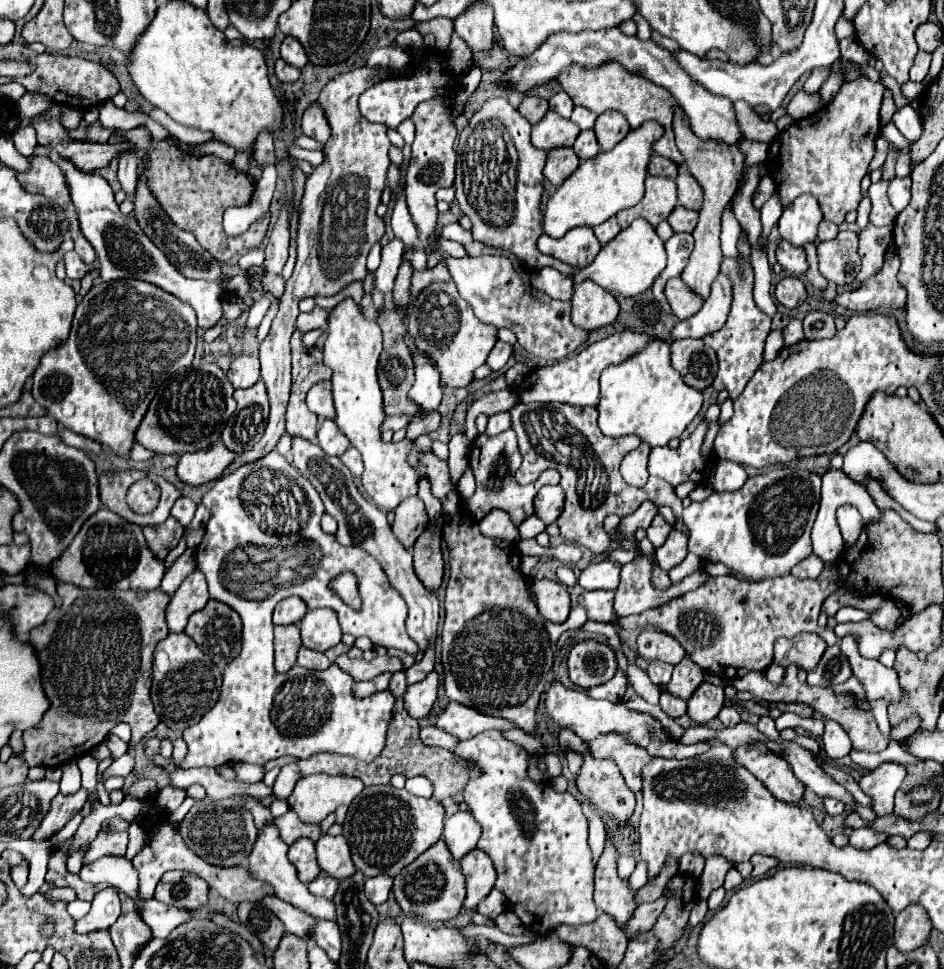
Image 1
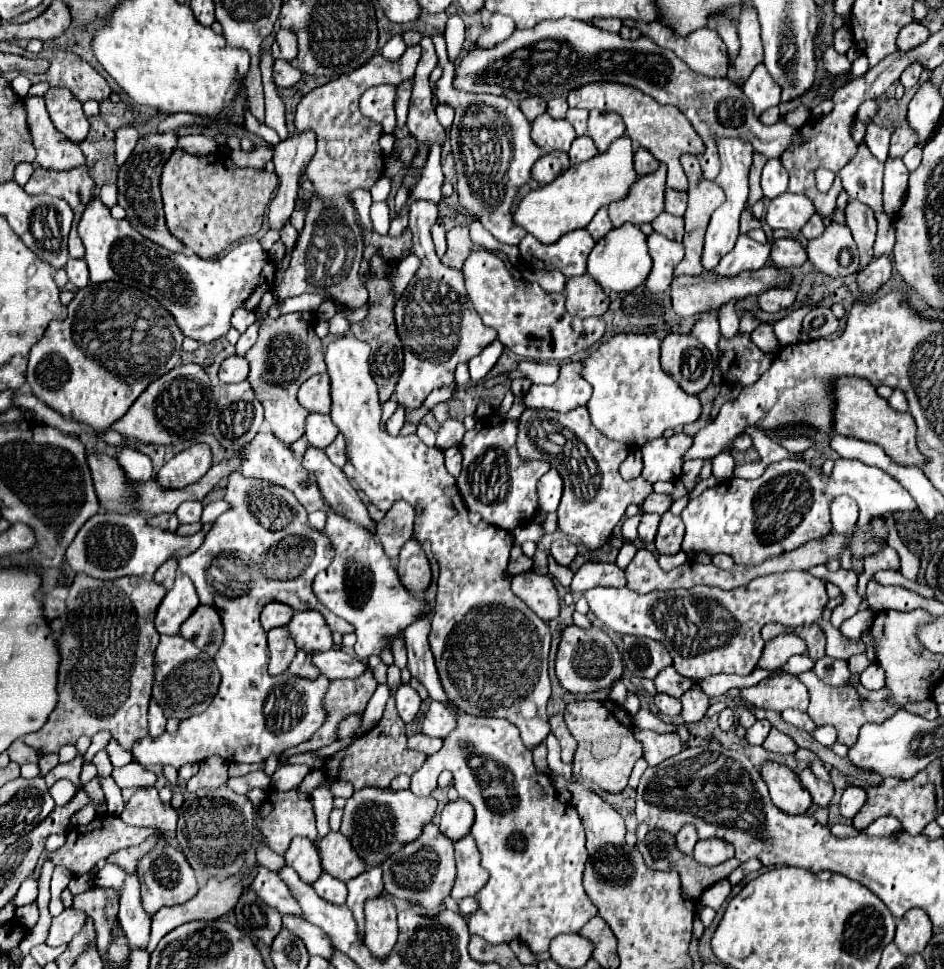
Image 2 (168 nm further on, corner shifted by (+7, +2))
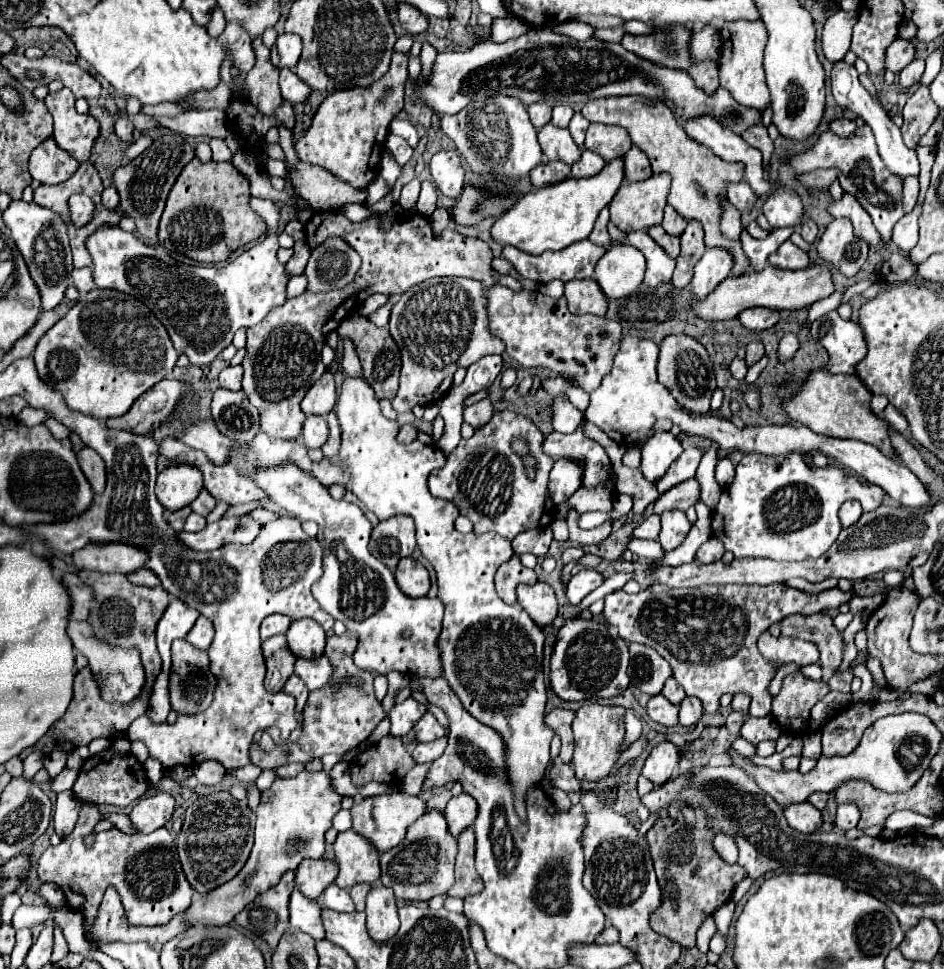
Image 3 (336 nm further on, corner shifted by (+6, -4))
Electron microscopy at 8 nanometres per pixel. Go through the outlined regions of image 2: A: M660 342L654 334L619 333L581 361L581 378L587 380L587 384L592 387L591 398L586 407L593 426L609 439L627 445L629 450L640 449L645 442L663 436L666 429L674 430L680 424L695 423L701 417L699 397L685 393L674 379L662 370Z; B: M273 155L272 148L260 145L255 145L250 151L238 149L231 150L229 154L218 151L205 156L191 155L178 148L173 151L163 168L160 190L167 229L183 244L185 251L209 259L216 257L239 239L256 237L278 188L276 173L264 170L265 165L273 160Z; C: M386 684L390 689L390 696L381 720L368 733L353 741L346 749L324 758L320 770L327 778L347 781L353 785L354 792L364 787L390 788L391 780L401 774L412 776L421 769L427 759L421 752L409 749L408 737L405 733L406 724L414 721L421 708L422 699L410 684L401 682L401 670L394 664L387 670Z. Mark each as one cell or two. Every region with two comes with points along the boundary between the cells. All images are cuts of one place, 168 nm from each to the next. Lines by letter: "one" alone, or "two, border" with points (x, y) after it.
A: one
B: two, border (228, 154), (230, 160), (236, 166), (244, 168), (253, 167), (263, 170)
C: two, border (401, 683), (395, 692), (394, 698), (396, 711), (405, 724)

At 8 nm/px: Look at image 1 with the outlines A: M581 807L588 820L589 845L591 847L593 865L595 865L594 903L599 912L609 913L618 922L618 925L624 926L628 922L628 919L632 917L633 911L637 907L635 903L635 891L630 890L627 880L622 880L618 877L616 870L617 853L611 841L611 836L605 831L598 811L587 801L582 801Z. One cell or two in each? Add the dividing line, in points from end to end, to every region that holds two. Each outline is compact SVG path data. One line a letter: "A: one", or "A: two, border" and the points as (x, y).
A: two, border (608, 835), (602, 851), (595, 866)

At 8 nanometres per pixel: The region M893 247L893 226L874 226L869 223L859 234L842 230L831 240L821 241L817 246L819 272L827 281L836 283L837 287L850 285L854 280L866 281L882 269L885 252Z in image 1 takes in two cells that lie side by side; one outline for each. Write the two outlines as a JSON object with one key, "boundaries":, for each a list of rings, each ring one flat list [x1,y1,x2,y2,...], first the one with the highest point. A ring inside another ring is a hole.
{"boundaries":[[[869,223,858,234,861,269,856,277,860,283,866,281,882,269,885,252,893,247,893,226,874,226]],[[842,230,831,240,817,246,819,272,837,287,850,285,861,269,859,237,854,231]]]}

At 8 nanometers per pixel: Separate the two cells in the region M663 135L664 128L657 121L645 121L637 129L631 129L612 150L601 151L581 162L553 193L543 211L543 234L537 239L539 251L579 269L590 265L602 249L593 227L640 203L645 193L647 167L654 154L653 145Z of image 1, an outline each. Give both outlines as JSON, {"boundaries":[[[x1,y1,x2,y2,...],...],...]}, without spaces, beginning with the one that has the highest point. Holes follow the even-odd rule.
{"boundaries":[[[645,121,644,124,631,129,626,137,619,141,612,150,595,155,587,161,581,162,573,175,570,175,563,185,557,188,553,193,550,201,546,205,546,210,543,211,544,224,543,234,548,234,550,237,559,239,564,236,567,231,574,227,587,226,590,228,601,225,604,221,614,217,620,211,628,209,640,203,642,196,645,193,645,180,648,174,648,165,653,157,653,145,664,135,664,128,657,121]],[[580,226,570,229,559,239,541,234,537,239,537,247,542,254,581,269,594,261,602,249,602,244,594,234,593,228]]]}

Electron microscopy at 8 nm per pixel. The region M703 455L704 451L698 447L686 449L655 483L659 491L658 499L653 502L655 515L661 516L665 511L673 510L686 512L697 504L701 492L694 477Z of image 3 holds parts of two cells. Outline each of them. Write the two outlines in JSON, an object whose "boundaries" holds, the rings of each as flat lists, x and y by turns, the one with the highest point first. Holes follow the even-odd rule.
{"boundaries":[[[698,447,683,451,680,457,670,465,669,471,666,471,662,479,655,483,659,494,665,493,671,487,678,485,678,483,694,478,703,455,705,455,704,451]],[[691,478,688,481,678,483,665,493,659,494,654,503,654,514,661,516,665,511,678,510,686,512,693,507,700,498,700,486,697,479]]]}

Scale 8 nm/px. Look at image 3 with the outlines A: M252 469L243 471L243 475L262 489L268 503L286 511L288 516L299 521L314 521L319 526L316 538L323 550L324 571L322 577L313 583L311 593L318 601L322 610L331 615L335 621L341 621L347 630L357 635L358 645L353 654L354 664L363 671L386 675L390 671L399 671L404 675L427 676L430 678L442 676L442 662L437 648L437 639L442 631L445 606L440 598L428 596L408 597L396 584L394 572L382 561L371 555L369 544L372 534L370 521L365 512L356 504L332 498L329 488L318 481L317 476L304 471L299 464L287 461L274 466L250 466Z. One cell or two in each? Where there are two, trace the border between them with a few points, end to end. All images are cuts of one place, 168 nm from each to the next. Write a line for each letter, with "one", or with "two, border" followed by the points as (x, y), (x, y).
A: one

